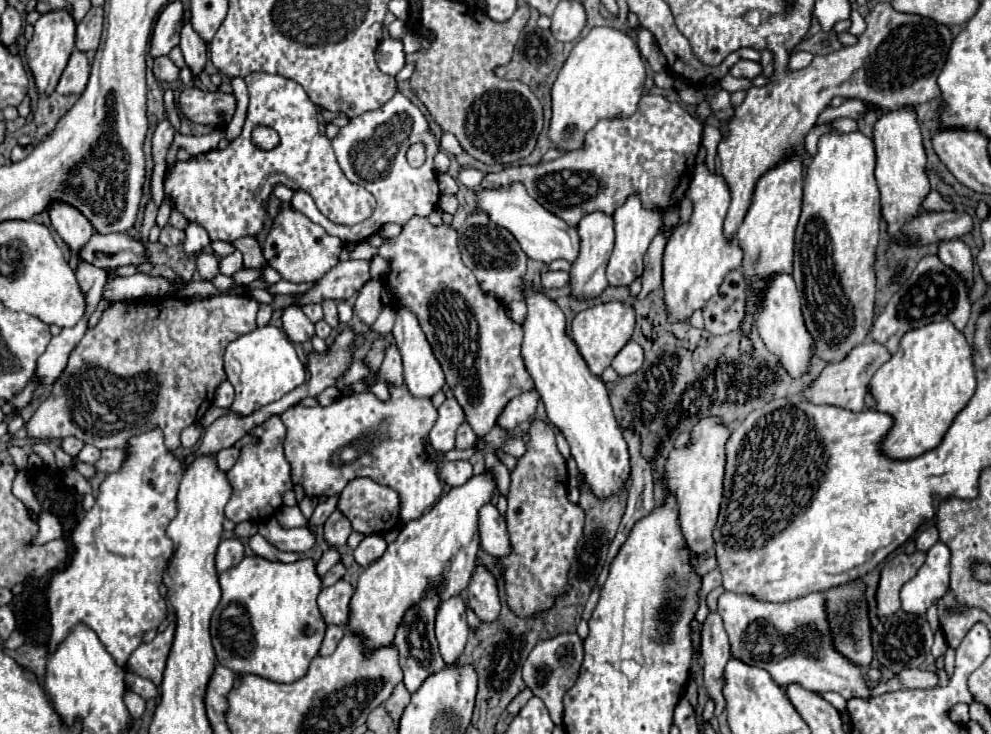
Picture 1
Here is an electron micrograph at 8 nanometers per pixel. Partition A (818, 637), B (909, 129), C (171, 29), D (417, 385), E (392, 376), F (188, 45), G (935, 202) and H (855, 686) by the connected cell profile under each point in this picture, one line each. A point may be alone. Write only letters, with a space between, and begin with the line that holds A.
A H
B
C
D
E
F
G

